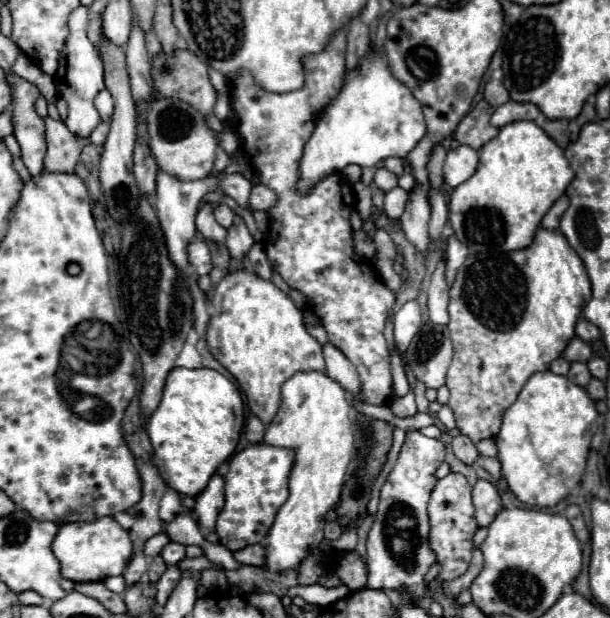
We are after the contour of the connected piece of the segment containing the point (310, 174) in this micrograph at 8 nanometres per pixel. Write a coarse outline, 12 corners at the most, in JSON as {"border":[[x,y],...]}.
{"border":[[375,51],[347,71],[309,137],[307,195],[347,165],[403,159],[419,101]]}

